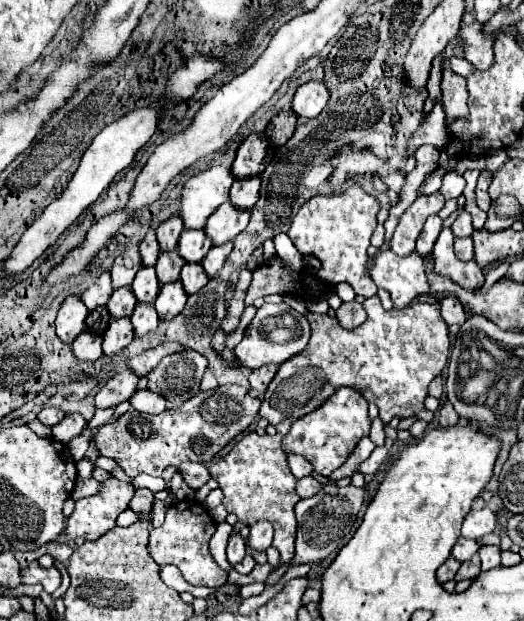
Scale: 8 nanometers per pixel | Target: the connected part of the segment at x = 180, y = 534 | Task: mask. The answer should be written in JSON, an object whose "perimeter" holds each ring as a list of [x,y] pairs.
{"perimeter":[[[184,500],[176,502],[166,510],[166,520],[160,528],[150,530],[148,552],[160,564],[174,564],[182,572],[184,580],[194,586],[208,586],[218,588],[228,580],[228,572],[222,570],[210,554],[208,542],[216,530],[216,522],[208,514],[206,506],[198,500]]]}

